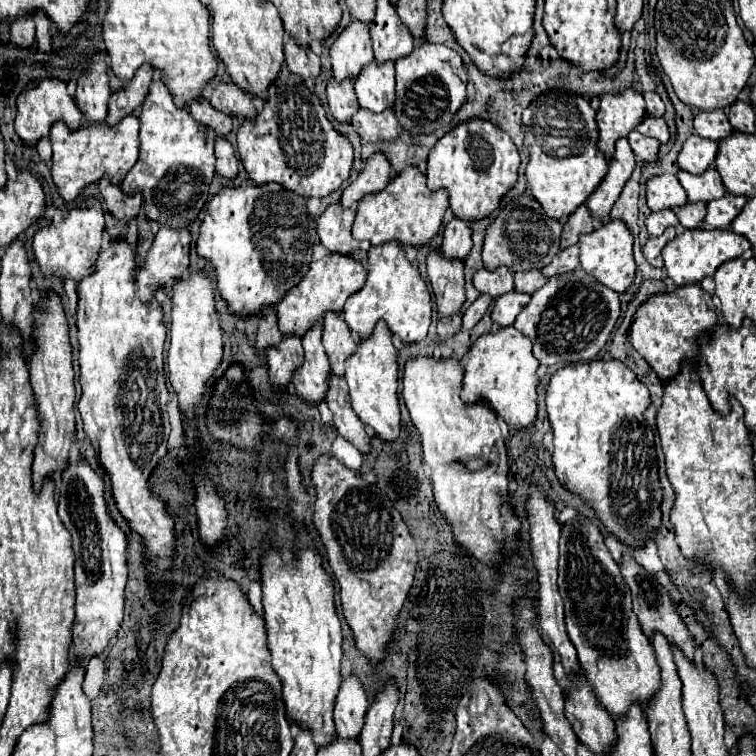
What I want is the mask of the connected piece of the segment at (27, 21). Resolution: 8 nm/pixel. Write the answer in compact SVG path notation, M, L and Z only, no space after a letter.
M23 17L11 23L11 43L15 43L19 49L29 49L35 43L33 17Z

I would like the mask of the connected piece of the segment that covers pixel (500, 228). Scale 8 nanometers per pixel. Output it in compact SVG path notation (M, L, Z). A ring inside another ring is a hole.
M523 193L507 203L499 217L489 225L483 245L483 263L487 271L495 271L497 267L507 267L509 271L529 271L543 269L551 263L553 255L559 251L561 239L561 223L557 219L549 219L541 205L531 197L531 193Z

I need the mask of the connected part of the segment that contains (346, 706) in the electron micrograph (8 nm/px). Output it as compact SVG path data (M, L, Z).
M349 675L341 681L341 691L335 705L335 727L337 735L343 739L357 739L363 729L363 719L367 713L367 697L361 687L361 681L355 675Z

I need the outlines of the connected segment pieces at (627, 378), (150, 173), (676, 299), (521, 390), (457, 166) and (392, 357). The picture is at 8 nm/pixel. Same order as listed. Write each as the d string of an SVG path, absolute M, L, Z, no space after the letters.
M593 359L559 369L551 377L545 401L553 429L553 465L557 479L595 511L609 535L629 549L643 549L649 533L655 533L661 527L663 501L663 489L657 477L653 429L645 421L645 411L651 405L649 389L621 361Z
M161 79L151 83L139 123L139 159L123 179L121 189L125 195L143 195L143 213L147 221L155 221L159 227L189 227L209 199L209 185L215 177L215 133L201 127L185 107L177 107Z
M685 285L671 293L657 293L649 297L635 313L629 339L659 379L669 381L677 375L677 371L681 371L681 363L685 363L685 359L697 363L697 335L701 335L701 331L713 331L713 327L717 327L713 297L705 293L701 285Z
M515 327L495 329L475 341L467 353L467 369L463 377L461 399L465 403L487 403L507 425L511 433L531 429L537 417L537 359L531 353L529 339Z
M471 119L465 123L465 127L453 127L439 143L431 149L429 153L429 163L427 163L427 185L433 191L445 189L449 193L449 207L453 215L461 221L477 221L489 217L501 203L501 199L507 195L509 189L515 187L517 183L517 171L519 171L519 153L511 141L511 137L495 127L491 121L483 119Z
M381 321L381 323L377 323L373 337L367 341L361 341L357 347L357 353L349 357L345 379L349 383L353 411L383 441L395 441L401 433L401 413L399 413L399 399L397 399L397 373L399 373L397 351L391 343L391 333L387 331L387 325Z

